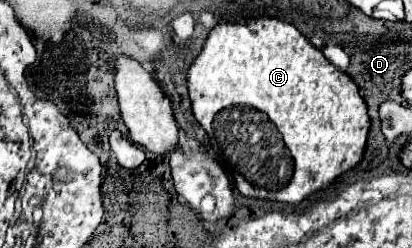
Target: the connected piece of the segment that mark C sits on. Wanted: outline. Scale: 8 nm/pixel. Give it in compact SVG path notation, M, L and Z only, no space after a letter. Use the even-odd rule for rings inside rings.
M262 17L250 21L250 25L220 21L208 33L202 53L188 71L188 91L194 117L208 131L214 151L218 151L220 145L228 167L236 171L233 174L235 187L244 197L298 205L308 195L330 187L340 175L364 159L370 117L356 83L338 71L294 25L280 19Z

